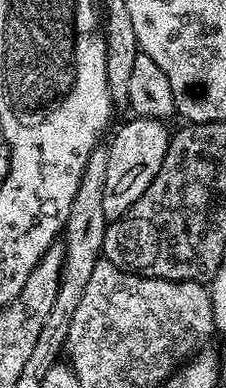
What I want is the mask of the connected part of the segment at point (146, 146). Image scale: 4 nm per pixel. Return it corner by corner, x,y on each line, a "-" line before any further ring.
130,118
115,134
114,141
109,141
108,174
104,181
104,218
107,222
120,219
134,205
136,198
152,186
152,178
156,178
164,154
168,154
172,132
166,127
161,120

